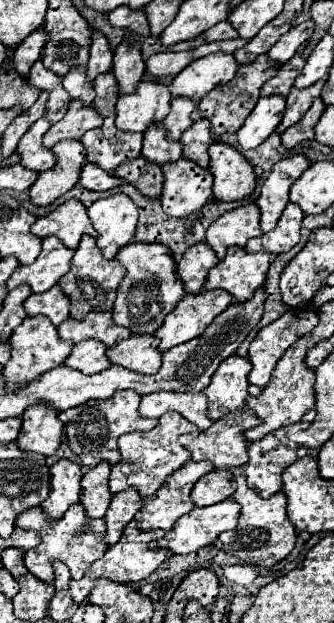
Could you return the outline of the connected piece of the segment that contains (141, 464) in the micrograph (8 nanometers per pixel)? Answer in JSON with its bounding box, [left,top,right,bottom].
[109,411,189,497]

